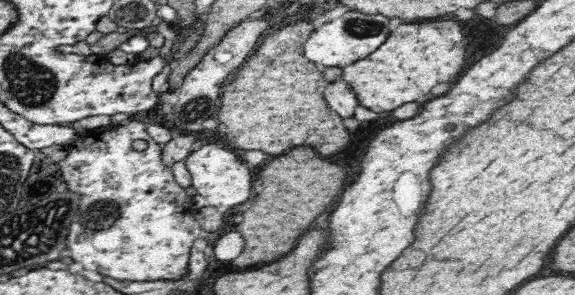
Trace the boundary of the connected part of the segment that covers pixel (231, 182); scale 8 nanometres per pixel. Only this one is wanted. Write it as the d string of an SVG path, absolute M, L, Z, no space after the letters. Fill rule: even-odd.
M204 144L186 157L186 167L192 175L192 185L197 193L206 199L206 205L214 206L223 212L244 203L250 197L252 175L246 163L242 163L234 153L219 145Z

